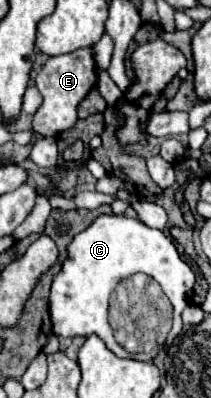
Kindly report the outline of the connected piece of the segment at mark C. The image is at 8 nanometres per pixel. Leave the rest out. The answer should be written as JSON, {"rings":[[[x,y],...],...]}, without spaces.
{"rings":[[[98,216],[84,232],[76,234],[68,246],[68,258],[62,262],[60,272],[52,280],[50,292],[50,318],[52,332],[56,336],[74,338],[74,336],[92,336],[96,334],[108,350],[112,350],[118,358],[138,358],[128,354],[114,340],[112,328],[108,324],[108,298],[116,284],[136,272],[152,276],[168,296],[174,306],[173,325],[166,339],[166,345],[182,332],[182,310],[188,304],[188,294],[194,286],[194,272],[186,262],[180,260],[180,254],[174,248],[174,242],[164,236],[160,230],[148,228],[138,218],[126,216]]]}

